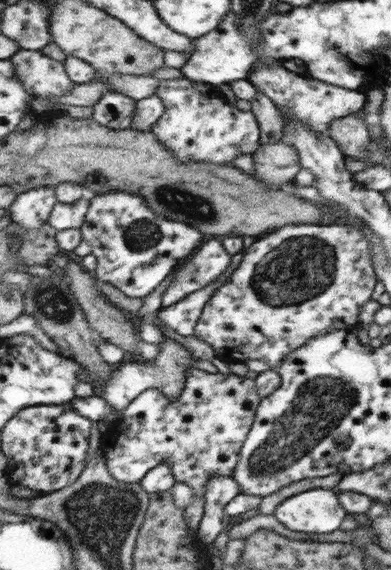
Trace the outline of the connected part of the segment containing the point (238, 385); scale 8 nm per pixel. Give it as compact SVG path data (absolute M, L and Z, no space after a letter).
M193 367L187 373L186 387L177 399L169 399L156 388L142 392L104 432L99 453L107 460L107 466L115 478L124 483L141 483L149 471L163 463L169 463L175 480L182 481L195 493L193 502L185 511L188 517L188 530L198 535L205 515L208 482L213 475L230 477L235 473L244 442L256 423L263 398L259 394L255 379L232 373L208 373Z

